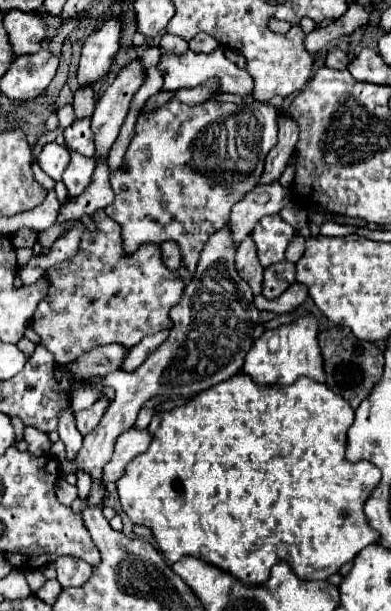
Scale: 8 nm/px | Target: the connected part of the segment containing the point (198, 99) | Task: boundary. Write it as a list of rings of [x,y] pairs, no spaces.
[[[208,82],[204,86],[196,86],[196,88],[190,88],[190,90],[186,90],[186,88],[176,90],[174,98],[178,98],[180,102],[184,102],[188,106],[196,106],[196,104],[206,102],[210,98],[210,94],[214,94],[214,90],[216,90],[216,84]]]

